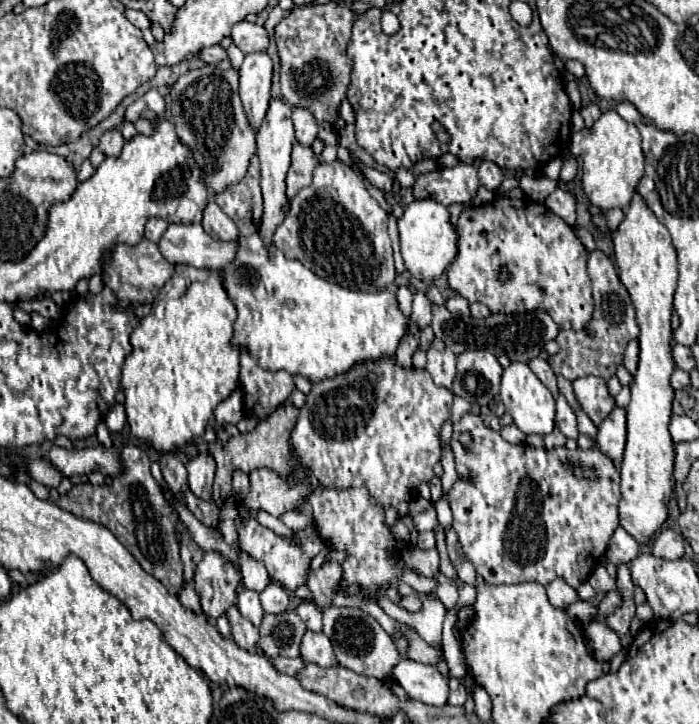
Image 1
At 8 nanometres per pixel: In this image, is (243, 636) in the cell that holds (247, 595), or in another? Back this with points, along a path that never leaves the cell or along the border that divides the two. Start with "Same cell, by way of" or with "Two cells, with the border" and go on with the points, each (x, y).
Two cells, with the border (236, 605), (238, 607), (238, 610), (240, 611), (240, 614), (244, 618), (247, 618), (250, 622), (252, 622), (252, 624), (255, 627), (259, 627)

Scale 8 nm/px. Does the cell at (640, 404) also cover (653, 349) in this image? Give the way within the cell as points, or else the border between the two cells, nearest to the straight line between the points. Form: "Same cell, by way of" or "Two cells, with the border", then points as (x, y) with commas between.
Same cell, by way of (643, 377)

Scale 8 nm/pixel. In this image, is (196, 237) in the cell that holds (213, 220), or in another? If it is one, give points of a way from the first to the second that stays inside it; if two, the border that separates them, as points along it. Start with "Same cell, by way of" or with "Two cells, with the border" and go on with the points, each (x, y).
Two cells, with the border (201, 224), (204, 227), (206, 234), (214, 238), (214, 240), (230, 241), (239, 239)

